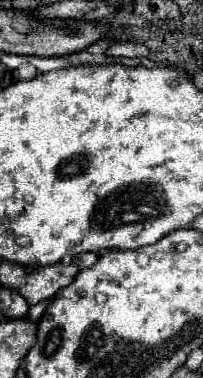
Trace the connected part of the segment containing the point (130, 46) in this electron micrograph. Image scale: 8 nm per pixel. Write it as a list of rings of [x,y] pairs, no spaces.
[[[112,43],[106,51],[110,57],[148,57],[148,47],[138,43]]]

